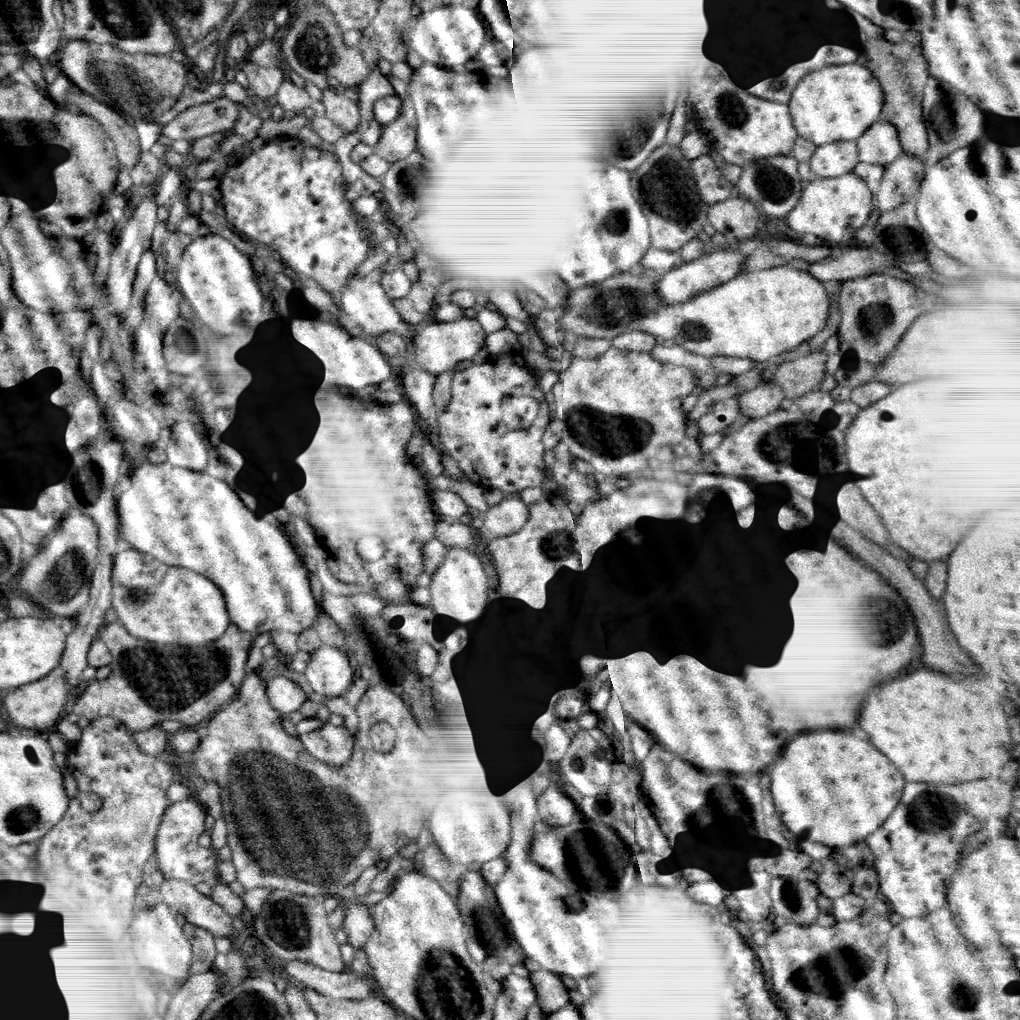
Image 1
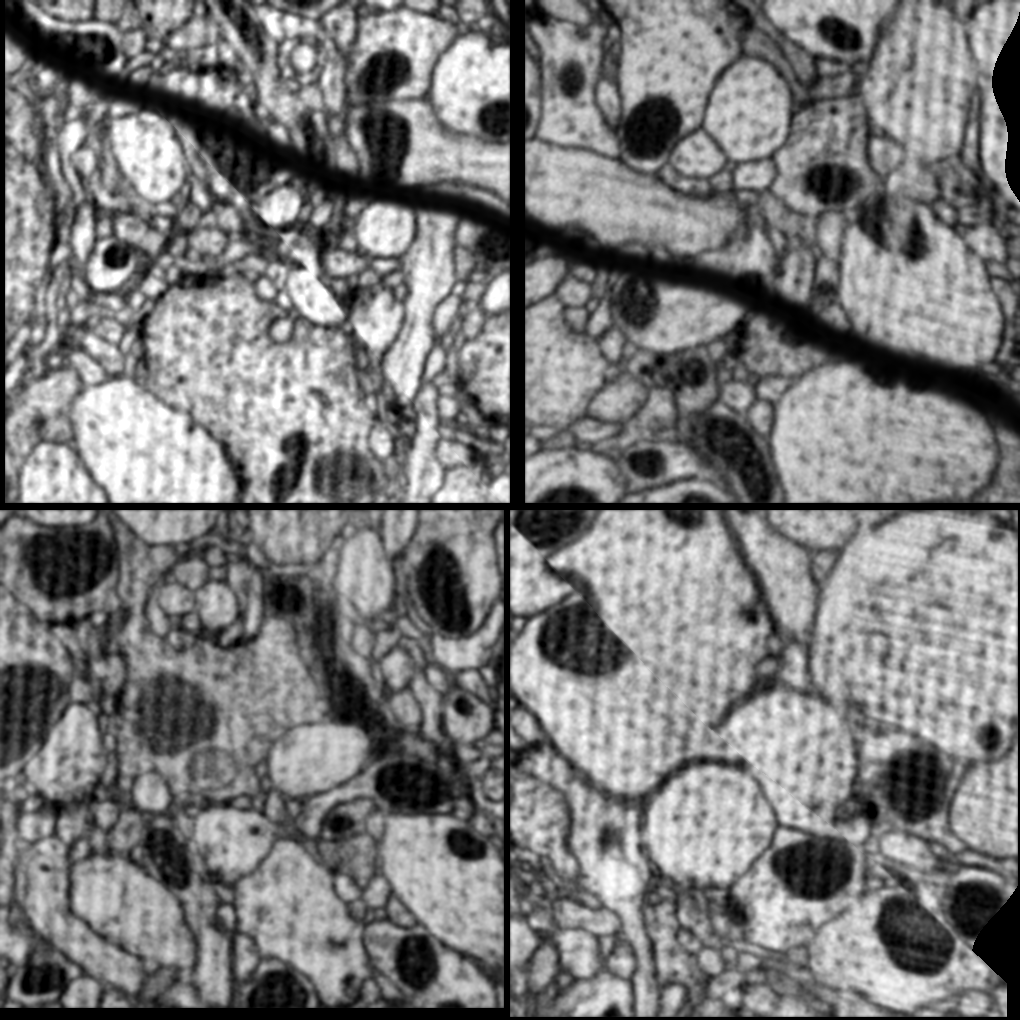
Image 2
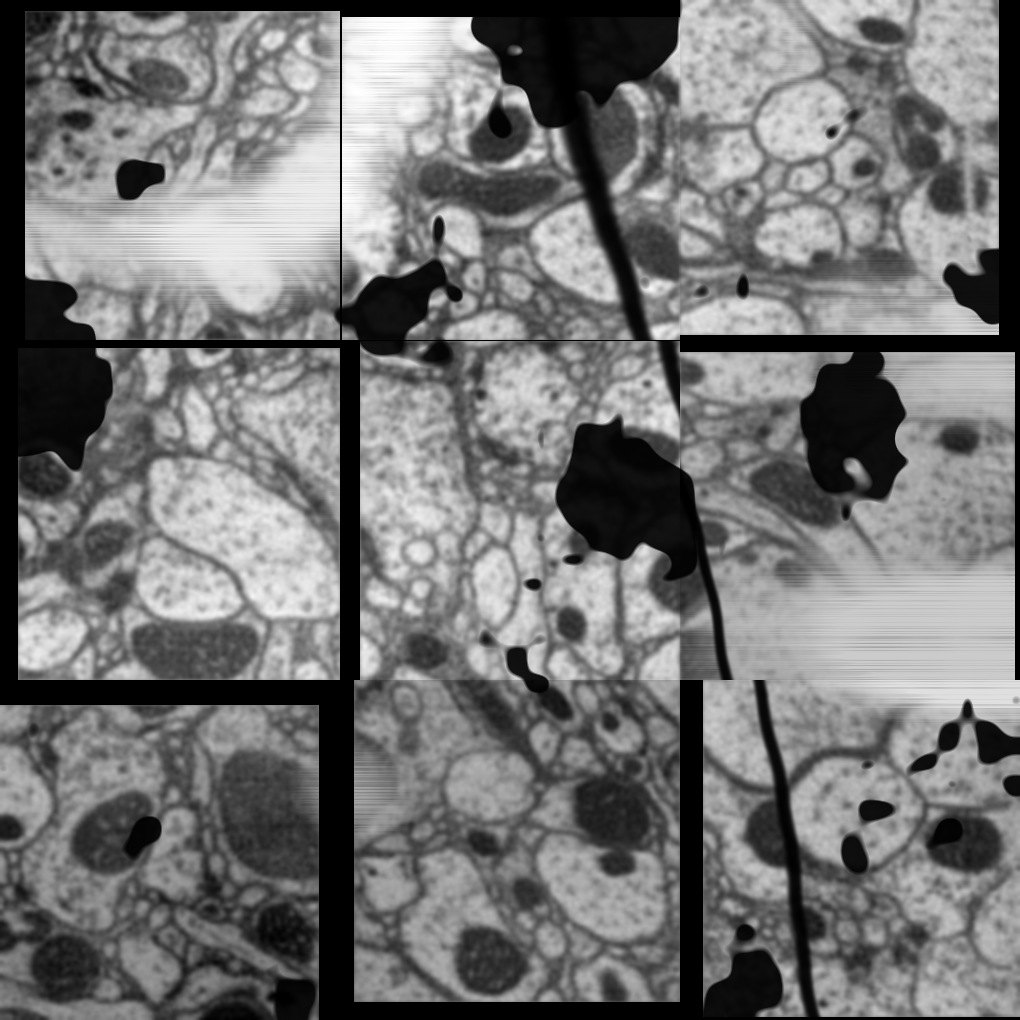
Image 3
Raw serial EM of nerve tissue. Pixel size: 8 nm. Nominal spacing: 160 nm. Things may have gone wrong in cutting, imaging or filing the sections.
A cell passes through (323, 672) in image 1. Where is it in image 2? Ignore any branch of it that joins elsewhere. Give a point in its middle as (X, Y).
(215, 605)

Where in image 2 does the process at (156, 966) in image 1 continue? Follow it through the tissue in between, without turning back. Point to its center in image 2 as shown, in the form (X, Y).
(47, 907)

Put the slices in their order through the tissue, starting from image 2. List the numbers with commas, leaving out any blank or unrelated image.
2, 3, 1

